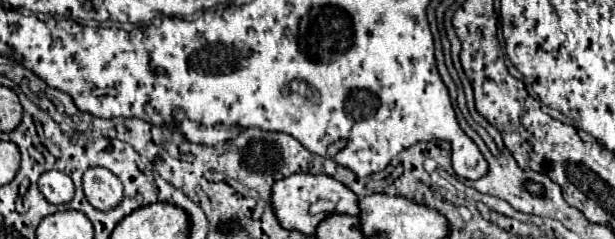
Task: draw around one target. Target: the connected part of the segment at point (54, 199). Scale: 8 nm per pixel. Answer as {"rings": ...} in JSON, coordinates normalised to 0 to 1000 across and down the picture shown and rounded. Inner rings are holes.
{"rings":[[[96,715],[70,724],[63,741],[63,799],[86,858],[112,849],[119,833],[119,816],[122,816],[119,757],[106,724],[96,724]]]}

